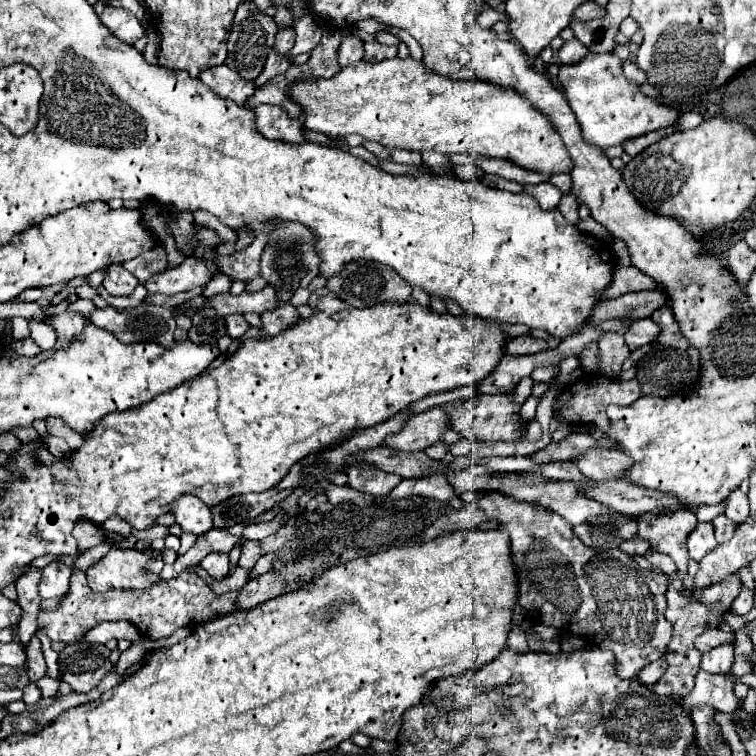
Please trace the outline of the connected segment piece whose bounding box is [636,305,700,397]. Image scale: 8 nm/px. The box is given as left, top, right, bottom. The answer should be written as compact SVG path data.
M664 305L662 309L658 309L652 317L652 321L656 321L662 327L662 335L656 339L656 347L644 355L644 359L638 365L638 381L642 383L642 395L672 395L672 393L682 393L686 389L690 389L690 385L674 385L674 383L694 383L698 379L700 373L700 355L698 349L694 349L694 345L690 345L686 341L686 337L682 337L680 333L680 325L672 315L672 309L668 305Z

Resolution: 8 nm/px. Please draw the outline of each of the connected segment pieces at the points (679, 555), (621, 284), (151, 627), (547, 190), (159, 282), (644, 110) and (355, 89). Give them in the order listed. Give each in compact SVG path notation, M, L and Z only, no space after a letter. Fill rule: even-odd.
M694 511L674 513L674 517L658 517L654 513L646 513L646 517L638 519L638 535L652 541L652 549L664 555L670 555L678 565L678 571L686 571L688 567L688 549L686 539L698 525Z
M620 267L614 273L612 285L602 292L602 300L614 299L614 297L630 293L630 291L656 289L656 287L658 287L658 283L652 277L648 277L642 271L638 271L636 267Z
M72 571L70 591L60 601L54 611L38 611L38 629L46 633L50 641L76 643L82 639L92 627L102 621L120 621L126 619L136 625L142 635L150 635L152 639L170 637L180 627L200 625L220 615L234 613L236 591L226 595L214 595L212 589L192 571L182 571L176 579L158 581L150 589L110 589L106 593L96 593L88 587L82 571Z
M540 183L540 185L524 185L524 191L538 199L542 209L556 209L558 201L562 197L562 191L554 187L552 183Z
M194 255L186 257L186 261L176 269L166 269L164 273L152 275L144 287L150 295L162 293L162 295L176 295L180 291L190 291L194 287L206 285L212 279L210 271L206 269L204 261L198 261Z
M588 53L578 65L562 65L558 79L562 81L570 109L582 127L582 137L600 149L622 145L626 139L664 129L678 119L678 111L646 97L640 85L624 77L622 61L614 53Z
M394 57L382 63L360 61L344 67L332 79L308 79L290 85L290 97L294 97L302 107L304 127L310 131L320 131L324 135L348 135L356 133L364 139L374 139L384 147L398 147L410 151L438 151L438 153L470 153L470 155L486 155L506 159L540 173L570 173L572 159L558 135L554 123L548 115L518 95L512 87L500 87L494 83L486 83L482 79L468 81L452 81L442 77L430 69L426 69L420 61L410 57Z

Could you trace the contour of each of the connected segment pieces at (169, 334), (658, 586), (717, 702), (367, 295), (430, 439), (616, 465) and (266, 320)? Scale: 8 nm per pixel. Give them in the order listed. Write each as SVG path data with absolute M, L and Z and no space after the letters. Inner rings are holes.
M140 305L136 309L96 309L88 321L100 329L106 329L122 343L152 341L164 347L174 343L174 313L172 309Z
M500 493L480 495L476 499L478 507L488 513L488 519L498 519L498 531L510 535L512 541L512 561L518 571L520 595L518 603L532 613L538 623L568 629L576 637L592 639L600 649L610 649L616 653L616 671L622 679L634 679L648 663L660 659L666 653L666 647L672 639L672 625L666 621L666 589L668 577L664 573L652 573L642 569L624 549L608 547L608 549L590 549L586 547L572 531L572 525L550 513L550 509L542 509L530 503L520 503Z
M700 671L692 693L686 695L684 699L684 709L690 713L694 705L712 705L718 711L730 713L730 717L734 719L734 711L738 709L740 699L734 695L732 685L734 683L728 681L726 677L718 677L718 675Z
M358 259L358 261L348 261L342 271L334 277L328 279L326 287L340 297L342 301L350 303L352 307L370 307L370 305L378 305L378 303L386 303L386 301L398 301L398 303L406 303L410 299L410 291L412 287L396 275L394 269L376 263L376 261L366 261L366 259Z
M442 407L428 409L406 421L400 433L392 433L384 439L384 445L394 451L422 451L424 447L438 443L448 431L448 417Z
M588 449L586 455L578 457L574 463L592 481L624 479L630 465L634 465L634 461L626 457L622 451L608 449Z
M286 303L282 307L276 307L274 311L262 313L260 319L262 319L260 331L266 335L274 335L274 333L282 333L282 329L288 329L288 325L292 325L292 321L298 319L298 311L296 307Z

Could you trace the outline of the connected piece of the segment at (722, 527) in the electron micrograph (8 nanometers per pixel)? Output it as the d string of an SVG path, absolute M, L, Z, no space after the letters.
M724 513L718 515L712 523L714 523L714 529L716 529L716 541L728 541L728 539L734 535L736 523L730 521Z

